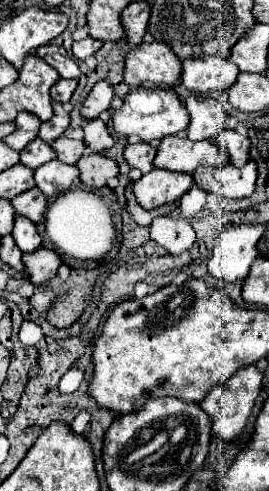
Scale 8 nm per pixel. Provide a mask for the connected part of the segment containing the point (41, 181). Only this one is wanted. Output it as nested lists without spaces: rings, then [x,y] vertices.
[[[52,159],[34,171],[36,187],[46,197],[54,197],[68,191],[76,179],[78,179],[78,169],[74,165],[60,163],[58,159]]]

